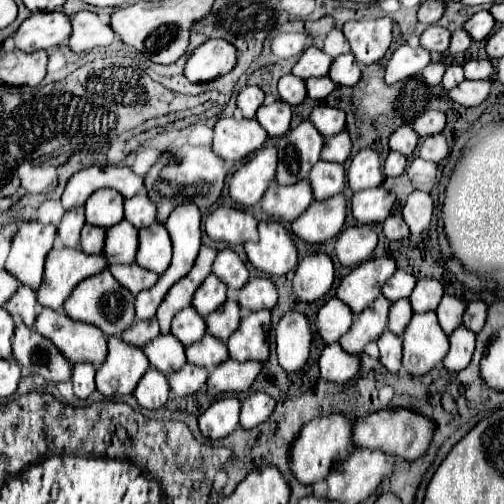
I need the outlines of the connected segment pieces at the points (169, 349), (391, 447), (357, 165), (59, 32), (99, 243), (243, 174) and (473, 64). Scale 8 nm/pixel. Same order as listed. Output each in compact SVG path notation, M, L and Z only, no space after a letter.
M172 333L160 335L150 341L144 347L144 353L148 361L166 375L182 369L182 365L186 363L186 347L176 337L172 337Z
M388 407L388 409L380 409L380 411L368 415L364 421L358 419L354 423L354 445L366 447L366 449L378 449L378 451L414 461L426 453L426 449L434 437L434 431L436 431L436 425L432 419L428 419L416 411L410 411L410 409Z
M362 149L352 157L348 167L348 185L352 191L362 191L368 187L378 187L382 183L382 169L378 153L372 149Z
M64 11L32 13L14 33L14 45L26 53L62 45L72 35L70 15Z
M86 223L82 229L80 247L84 249L84 253L102 253L104 251L104 237L106 237L106 229Z
M262 147L230 179L230 197L242 207L254 207L276 181L276 147Z
M472 59L464 65L464 75L466 79L488 79L492 77L494 67L490 59Z

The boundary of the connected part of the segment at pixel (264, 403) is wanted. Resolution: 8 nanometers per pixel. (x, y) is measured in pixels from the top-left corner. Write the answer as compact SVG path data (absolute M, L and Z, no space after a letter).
M264 391L252 393L242 403L242 413L240 413L240 425L242 425L242 429L254 429L262 421L266 421L270 417L274 405L276 405L276 401L268 393L264 393Z

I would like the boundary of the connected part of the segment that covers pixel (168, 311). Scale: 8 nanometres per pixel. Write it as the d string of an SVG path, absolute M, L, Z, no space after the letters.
M202 245L200 247L200 255L192 267L192 271L182 277L170 291L168 291L168 297L164 297L156 317L160 321L160 333L168 333L170 331L170 321L172 317L184 309L184 305L190 305L192 303L192 295L194 291L200 287L200 283L210 275L210 269L208 269L208 247Z

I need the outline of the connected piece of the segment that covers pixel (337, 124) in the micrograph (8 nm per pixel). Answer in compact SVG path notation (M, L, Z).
M318 105L310 113L310 121L320 129L320 133L324 133L324 137L328 137L340 133L346 127L346 113L330 105Z

